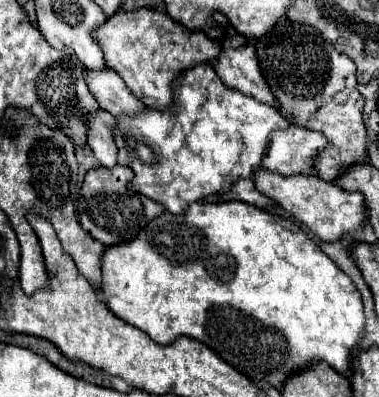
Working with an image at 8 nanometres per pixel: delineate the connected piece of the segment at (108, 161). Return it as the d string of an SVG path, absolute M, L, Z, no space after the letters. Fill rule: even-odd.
M88 111L88 145L92 147L98 163L102 167L114 167L116 165L116 145L112 139L112 127L114 117L110 113L100 111Z

